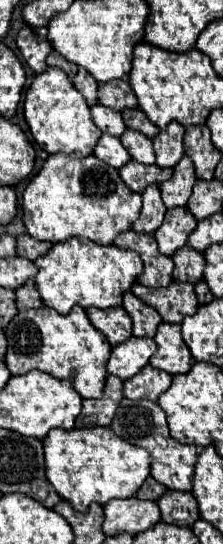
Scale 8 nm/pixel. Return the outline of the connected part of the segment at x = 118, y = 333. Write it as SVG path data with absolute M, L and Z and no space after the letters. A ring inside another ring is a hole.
M117 306L117 308L109 308L109 310L101 310L101 308L87 308L87 316L91 320L91 324L105 334L105 338L109 340L111 346L125 342L125 338L131 336L131 320L129 314Z

